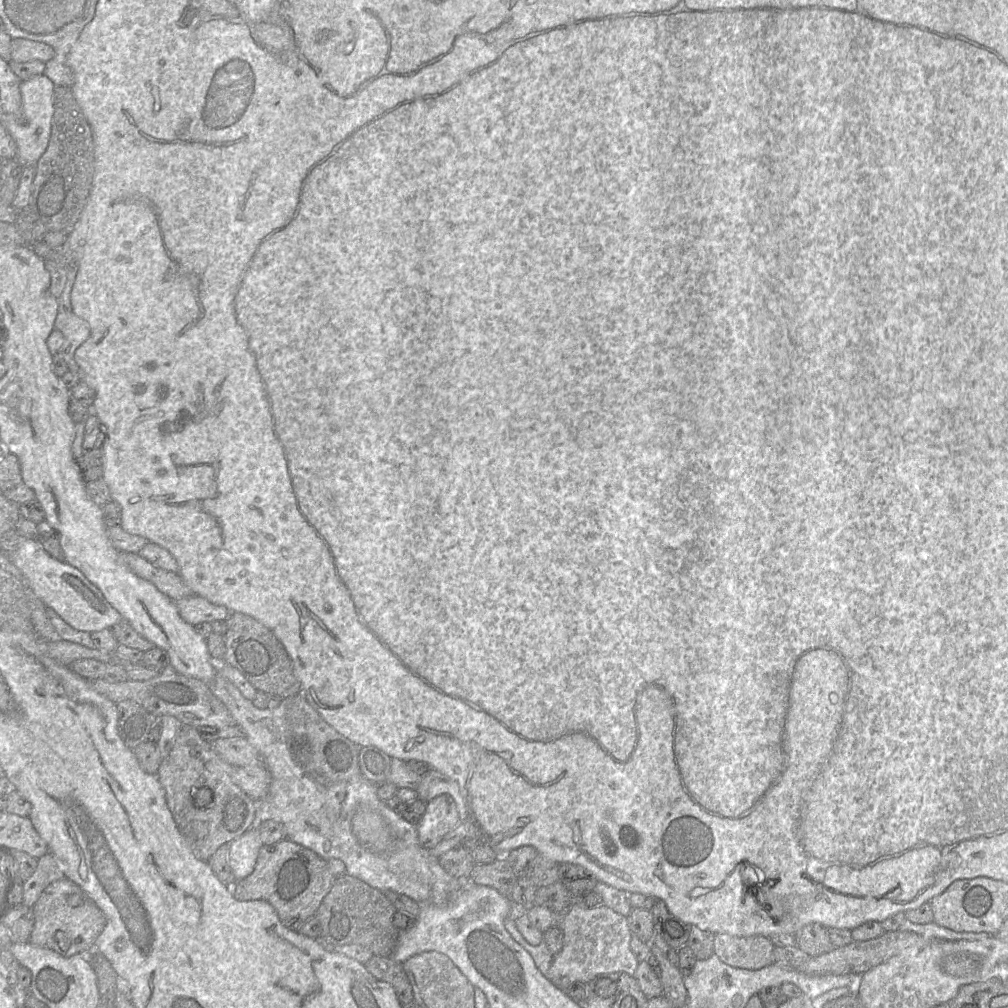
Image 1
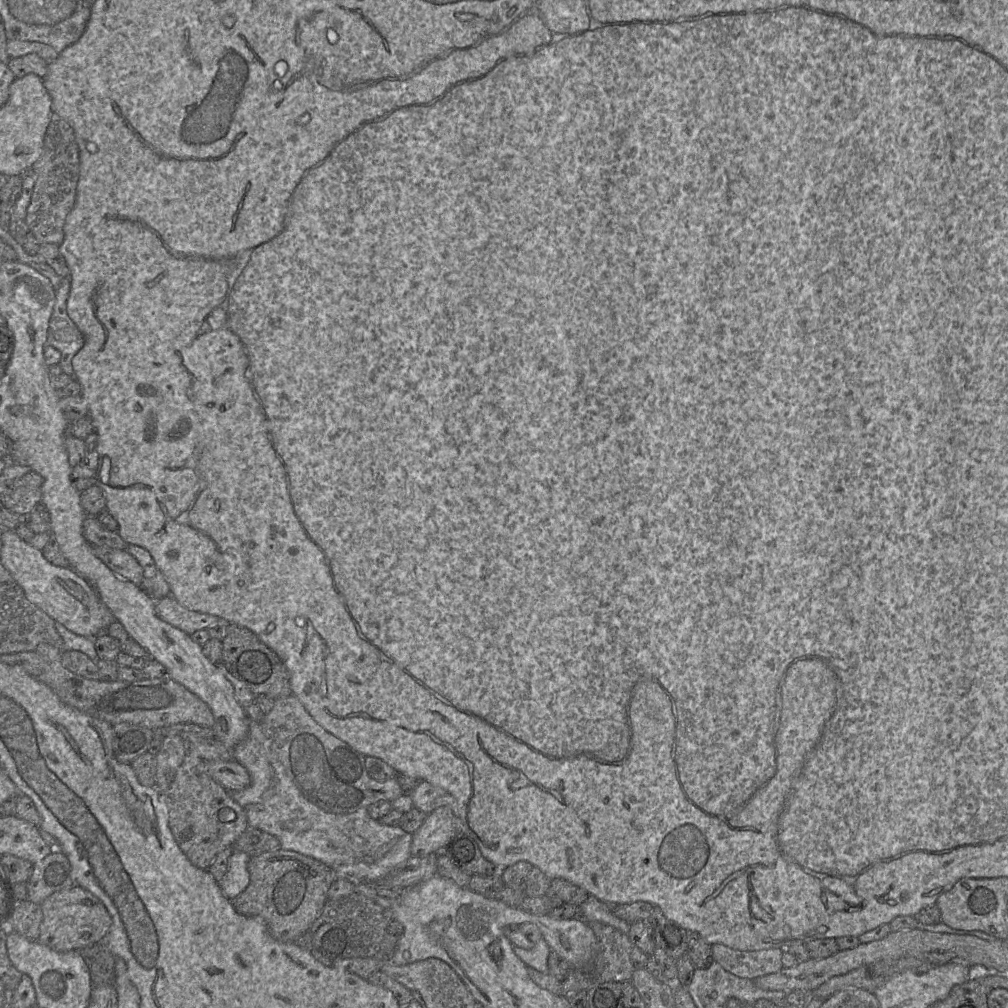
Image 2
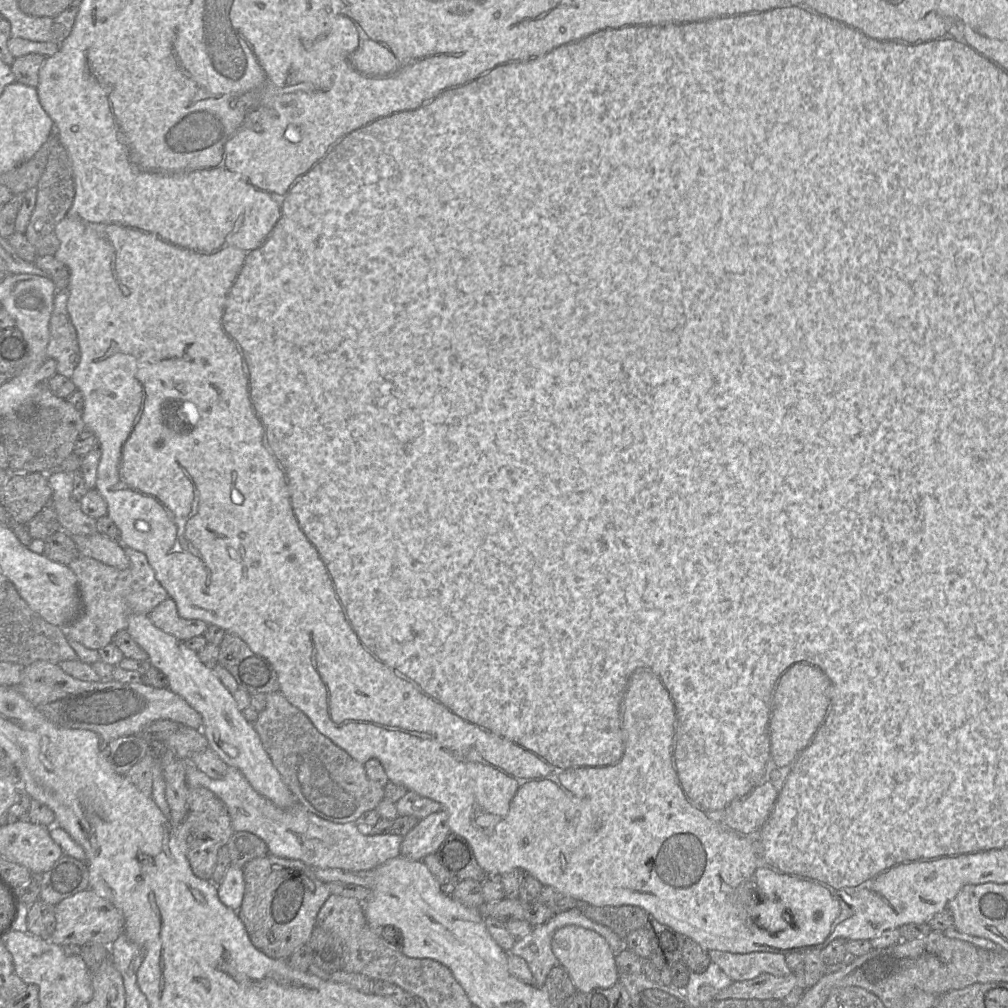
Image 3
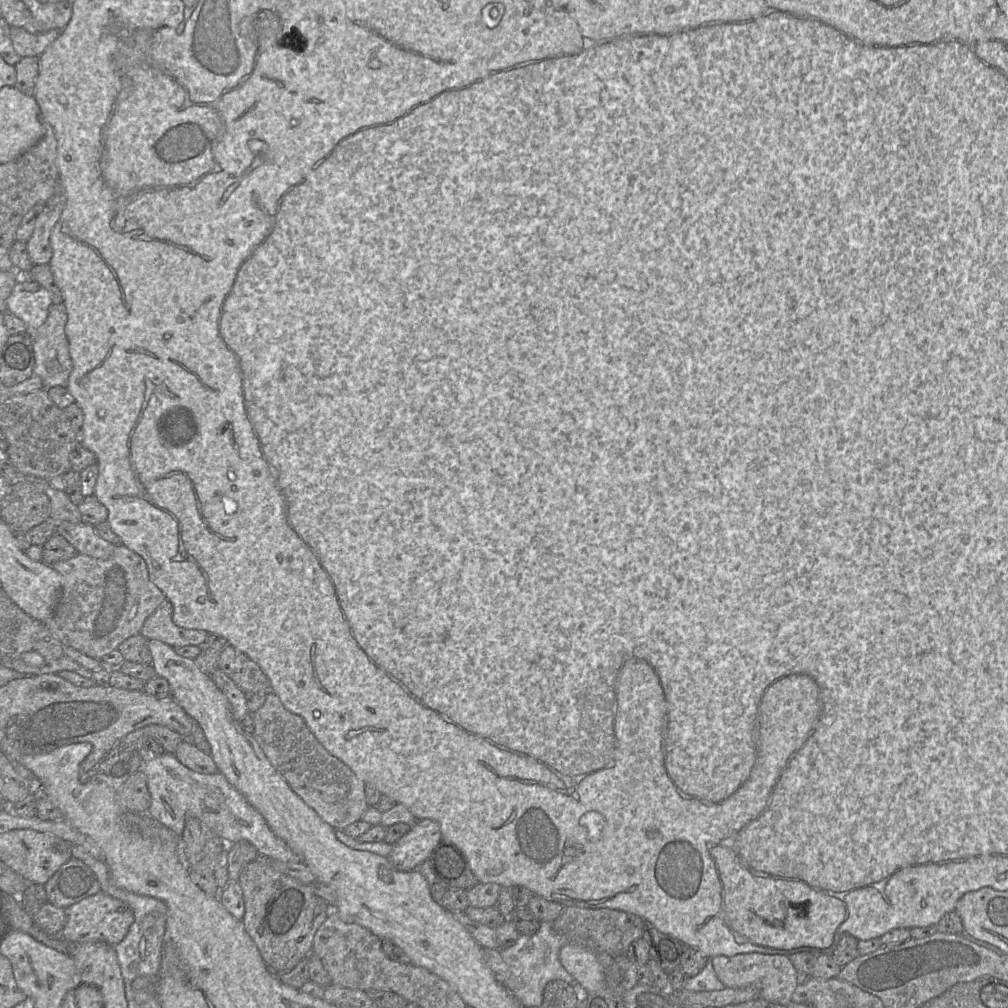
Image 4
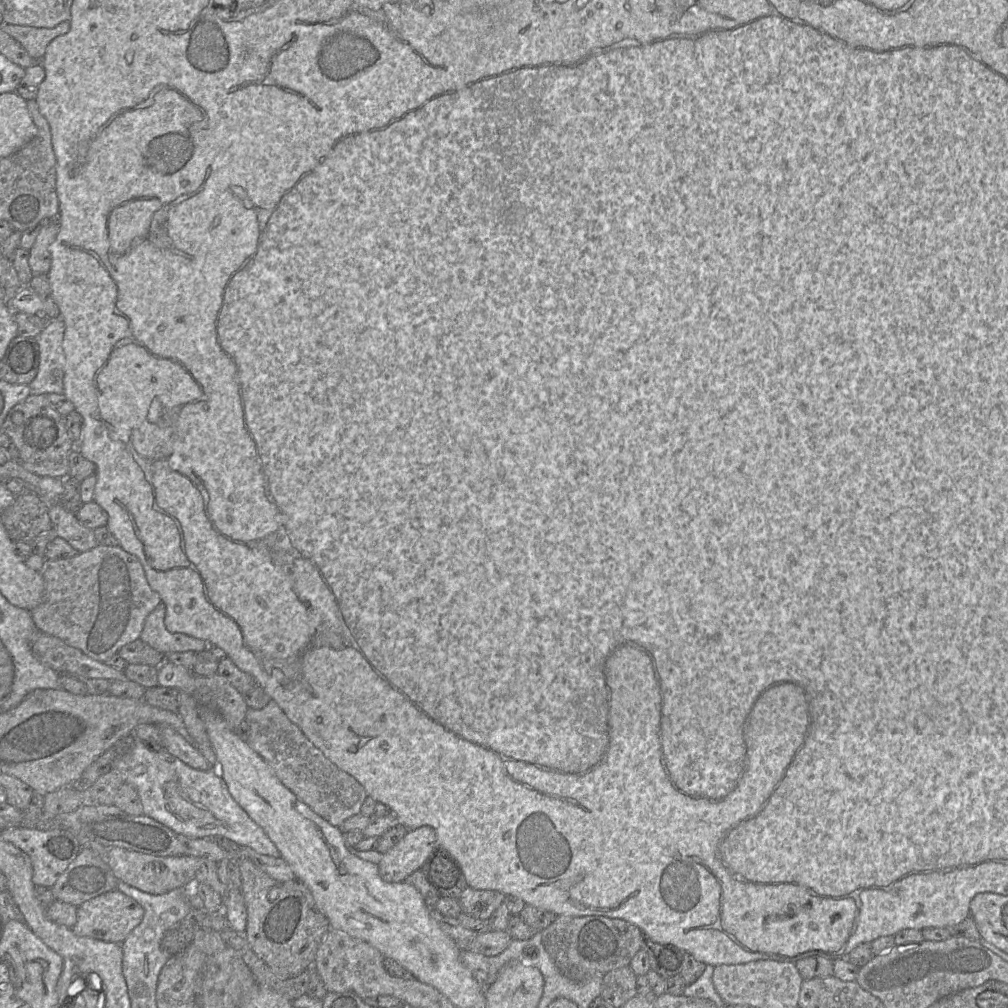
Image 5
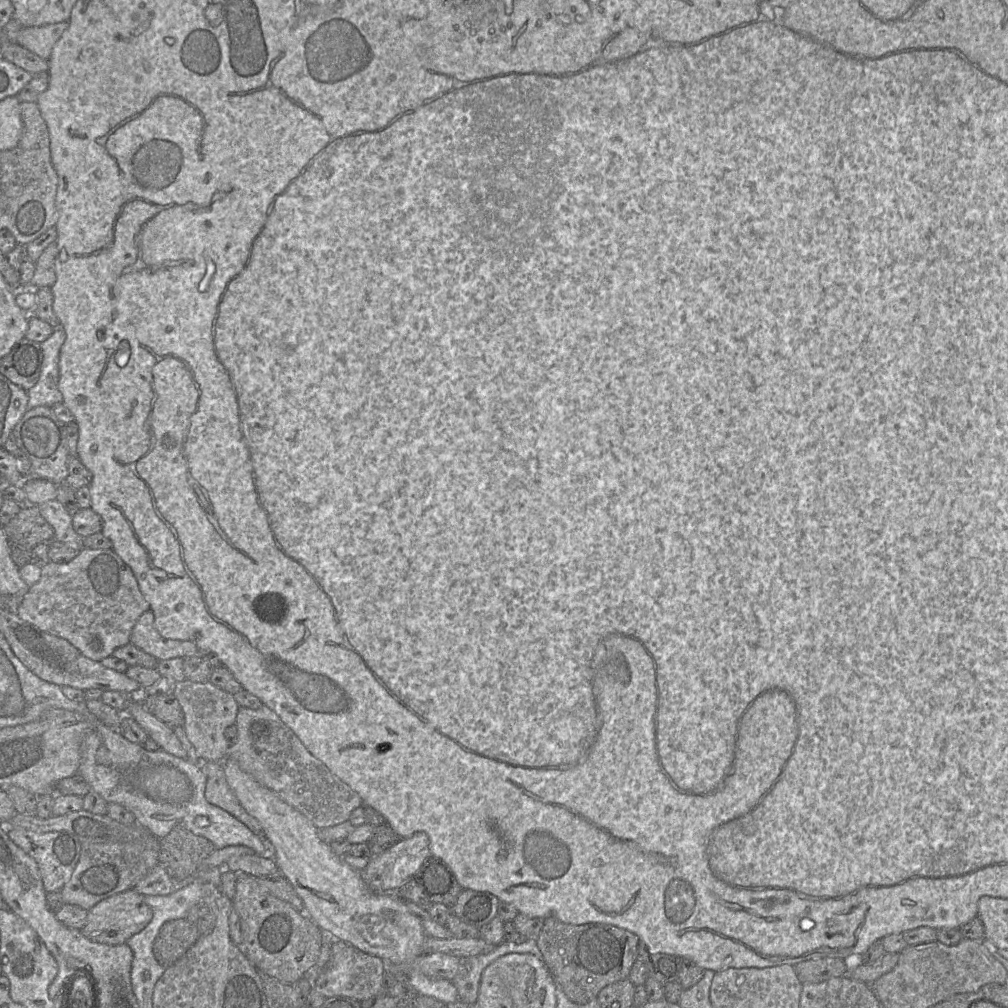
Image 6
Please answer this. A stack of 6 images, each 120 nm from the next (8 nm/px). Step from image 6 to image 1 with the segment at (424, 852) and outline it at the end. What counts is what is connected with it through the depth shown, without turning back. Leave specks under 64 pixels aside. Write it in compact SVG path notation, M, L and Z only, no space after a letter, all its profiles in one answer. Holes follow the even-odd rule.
M448 794L439 795L429 802L417 825L418 840L426 850L432 850L447 833L460 823L456 803Z

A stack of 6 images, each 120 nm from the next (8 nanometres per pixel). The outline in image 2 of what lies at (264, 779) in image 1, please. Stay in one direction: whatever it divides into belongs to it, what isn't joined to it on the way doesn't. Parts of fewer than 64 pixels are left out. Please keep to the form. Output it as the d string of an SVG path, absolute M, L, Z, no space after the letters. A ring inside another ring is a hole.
M235 760L208 761L208 774L229 791L239 791L246 788L251 777L248 770Z

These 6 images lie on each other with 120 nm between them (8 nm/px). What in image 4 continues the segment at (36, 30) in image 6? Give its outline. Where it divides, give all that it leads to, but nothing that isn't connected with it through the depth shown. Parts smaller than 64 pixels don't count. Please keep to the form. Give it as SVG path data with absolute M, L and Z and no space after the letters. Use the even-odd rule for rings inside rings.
M10 27L10 38L15 52L20 57L39 57L60 35L61 30L30 33L19 27Z

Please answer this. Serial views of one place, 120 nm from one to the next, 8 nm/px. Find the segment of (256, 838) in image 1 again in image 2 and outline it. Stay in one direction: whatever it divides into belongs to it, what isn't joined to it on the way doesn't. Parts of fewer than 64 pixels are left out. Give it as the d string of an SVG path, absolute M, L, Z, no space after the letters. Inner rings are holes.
M234 850L228 860L228 870L219 883L223 894L233 901L242 893L250 882L248 862L251 856L245 852Z

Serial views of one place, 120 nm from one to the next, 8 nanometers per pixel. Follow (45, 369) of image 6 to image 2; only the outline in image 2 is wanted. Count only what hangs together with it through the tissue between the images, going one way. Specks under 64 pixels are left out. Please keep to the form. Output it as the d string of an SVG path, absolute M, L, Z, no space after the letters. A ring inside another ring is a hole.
M63 278L55 292L56 301L49 321L46 344L61 353L59 365L66 374L73 376L72 359L83 347L84 336L67 313L70 288L70 278Z

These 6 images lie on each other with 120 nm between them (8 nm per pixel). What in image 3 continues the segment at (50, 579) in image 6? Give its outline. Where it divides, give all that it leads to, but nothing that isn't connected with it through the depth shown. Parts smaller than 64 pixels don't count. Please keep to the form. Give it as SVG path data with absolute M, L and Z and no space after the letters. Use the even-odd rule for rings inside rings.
M125 547L124 551L130 564L123 570L81 555L68 565L77 577L82 611L73 622L63 628L66 638L89 649L99 650L110 644L118 631L127 629L129 615L148 615L169 597L156 579L146 556L129 547Z

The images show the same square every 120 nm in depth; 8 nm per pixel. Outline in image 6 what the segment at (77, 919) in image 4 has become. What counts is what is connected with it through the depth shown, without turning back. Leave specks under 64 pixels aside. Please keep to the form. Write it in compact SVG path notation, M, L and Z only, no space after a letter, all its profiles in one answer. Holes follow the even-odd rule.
M127 890L110 896L87 912L87 922L80 930L92 942L107 945L125 944L134 934L144 929L153 917L153 911L144 901L144 895L135 890Z

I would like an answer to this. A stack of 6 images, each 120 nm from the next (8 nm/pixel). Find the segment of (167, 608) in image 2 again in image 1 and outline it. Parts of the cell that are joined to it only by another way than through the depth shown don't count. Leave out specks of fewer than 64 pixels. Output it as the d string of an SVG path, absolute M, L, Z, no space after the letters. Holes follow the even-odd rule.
M196 595L183 597L174 602L181 618L192 626L202 622L226 620L232 613L226 607L213 604Z

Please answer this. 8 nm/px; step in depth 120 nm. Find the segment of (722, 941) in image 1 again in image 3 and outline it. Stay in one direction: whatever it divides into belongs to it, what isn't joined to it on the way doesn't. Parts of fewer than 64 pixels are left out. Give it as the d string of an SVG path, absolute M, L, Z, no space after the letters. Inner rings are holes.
M712 950L708 953L711 961L717 964L733 982L751 980L761 974L784 977L792 972L787 966L785 956L779 953L740 954L719 950Z

